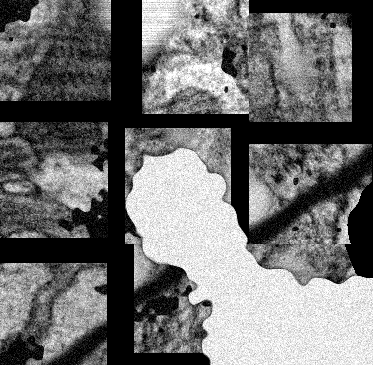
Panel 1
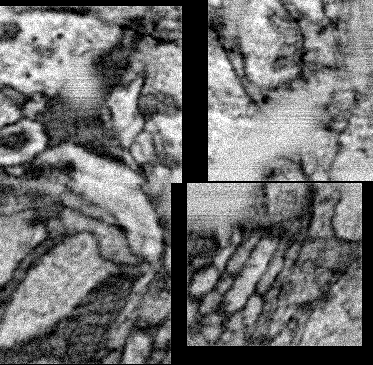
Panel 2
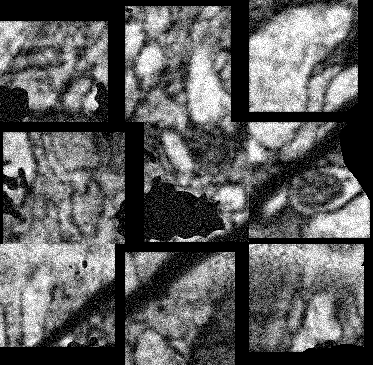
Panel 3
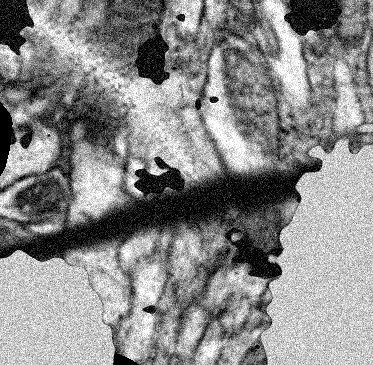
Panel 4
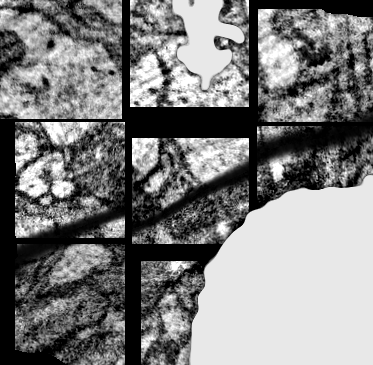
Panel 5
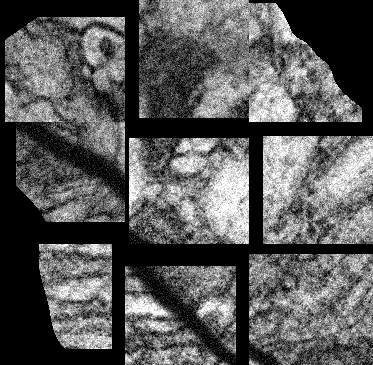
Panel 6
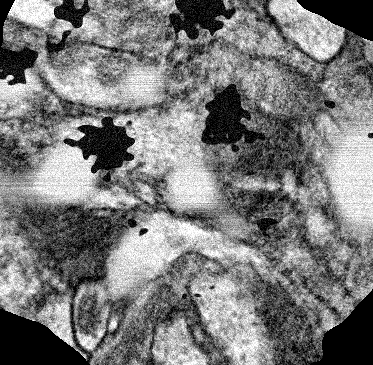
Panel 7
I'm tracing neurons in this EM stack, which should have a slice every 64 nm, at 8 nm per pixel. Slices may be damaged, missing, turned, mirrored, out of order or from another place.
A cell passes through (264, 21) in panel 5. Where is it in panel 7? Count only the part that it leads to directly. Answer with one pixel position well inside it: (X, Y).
(98, 77)

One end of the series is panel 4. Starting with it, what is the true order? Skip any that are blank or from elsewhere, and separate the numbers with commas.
4, 3, 1, 7, 2, 6, 5

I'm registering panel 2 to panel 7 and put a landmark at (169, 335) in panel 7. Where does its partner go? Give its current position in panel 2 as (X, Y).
(17, 231)

